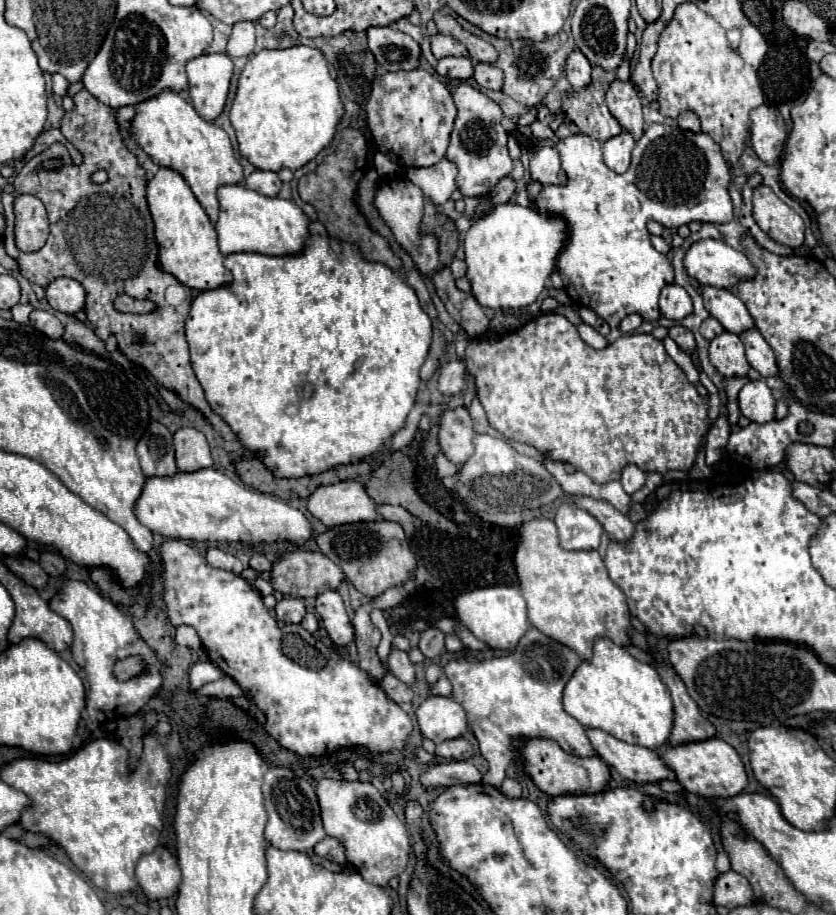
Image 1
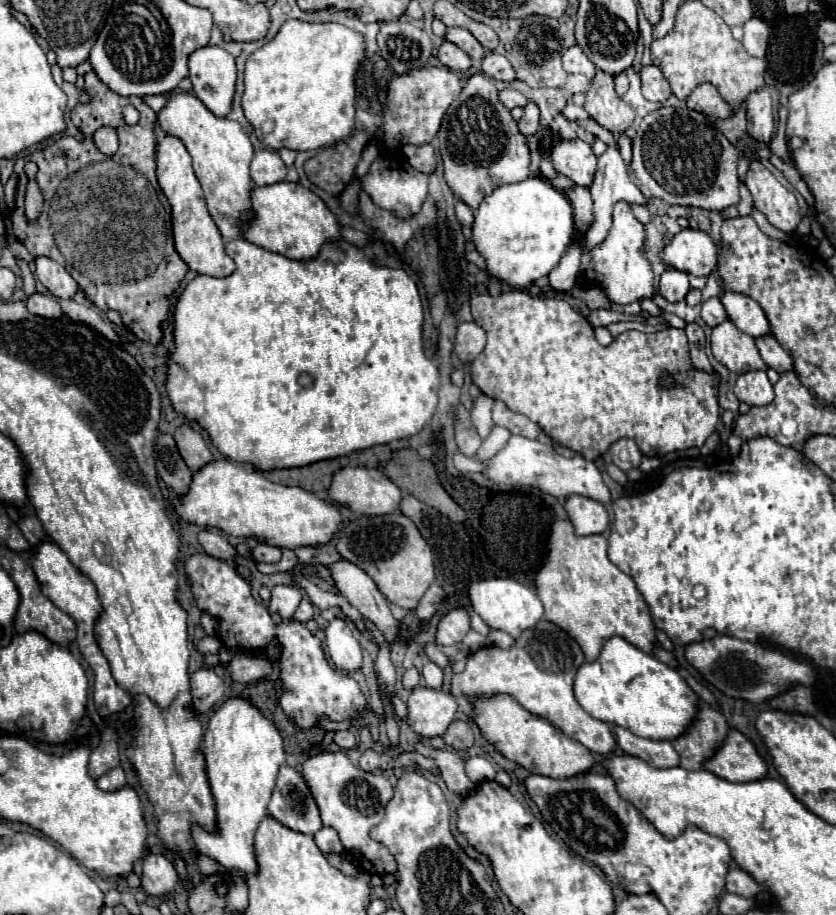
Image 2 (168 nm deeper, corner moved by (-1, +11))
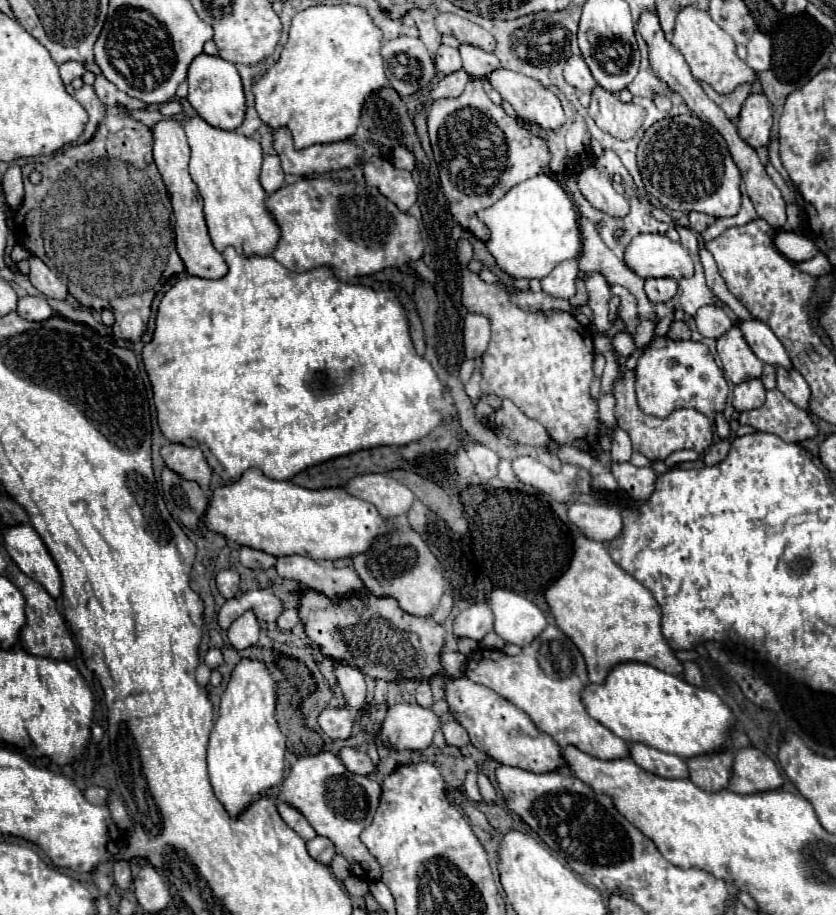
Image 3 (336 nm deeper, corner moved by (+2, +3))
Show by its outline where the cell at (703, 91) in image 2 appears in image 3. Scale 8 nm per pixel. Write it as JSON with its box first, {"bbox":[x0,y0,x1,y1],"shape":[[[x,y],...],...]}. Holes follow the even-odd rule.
{"bbox":[702,83,752,119],"shape":[[[702,83],[702,89],[704,89],[706,95],[728,115],[728,119],[734,119],[734,117],[740,113],[744,99],[750,95],[752,85],[742,85],[742,87],[738,87],[738,89],[736,89],[734,93],[730,93],[730,95],[718,95],[708,83]]]}

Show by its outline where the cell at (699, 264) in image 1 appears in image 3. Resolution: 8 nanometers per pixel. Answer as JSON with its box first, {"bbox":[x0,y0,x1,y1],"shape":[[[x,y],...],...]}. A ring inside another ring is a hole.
{"bbox":[624,233,694,279],"shape":[[[658,233],[634,237],[624,253],[624,261],[642,279],[688,279],[694,275],[694,255],[680,241]]]}

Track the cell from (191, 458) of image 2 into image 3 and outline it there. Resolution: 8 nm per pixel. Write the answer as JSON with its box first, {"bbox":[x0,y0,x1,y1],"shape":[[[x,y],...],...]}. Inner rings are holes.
{"bbox":[162,443,212,491],"shape":[[[170,443],[170,445],[162,447],[162,457],[164,457],[164,463],[172,471],[178,471],[178,475],[182,475],[184,479],[196,481],[202,487],[202,491],[210,489],[212,469],[210,469],[204,453],[198,447]]]}

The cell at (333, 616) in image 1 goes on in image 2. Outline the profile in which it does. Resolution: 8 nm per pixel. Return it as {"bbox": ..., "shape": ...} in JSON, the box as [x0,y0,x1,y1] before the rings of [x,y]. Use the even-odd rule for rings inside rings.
{"bbox":[325,619,363,673],"shape":[[[341,619],[329,621],[325,635],[329,657],[337,669],[345,673],[355,673],[357,669],[361,669],[363,655],[359,651],[359,641],[345,621]]]}

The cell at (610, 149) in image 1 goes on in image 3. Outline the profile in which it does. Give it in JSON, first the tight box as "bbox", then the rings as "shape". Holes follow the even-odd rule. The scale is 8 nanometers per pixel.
{"bbox":[542,257,578,299],"shape":[[[578,257],[562,261],[546,279],[542,279],[542,291],[550,297],[570,299],[576,293],[576,279],[578,279]]]}

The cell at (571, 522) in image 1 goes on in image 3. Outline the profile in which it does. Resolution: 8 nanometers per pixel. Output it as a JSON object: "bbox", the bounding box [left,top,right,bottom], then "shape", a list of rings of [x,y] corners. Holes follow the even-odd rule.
{"bbox":[568,503,622,541],"shape":[[[570,503],[568,519],[592,541],[612,541],[622,531],[622,517],[618,507]]]}

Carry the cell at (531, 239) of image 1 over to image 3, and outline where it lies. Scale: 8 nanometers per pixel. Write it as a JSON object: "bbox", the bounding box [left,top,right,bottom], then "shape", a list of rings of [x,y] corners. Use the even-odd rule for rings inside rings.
{"bbox":[478,173,582,279],"shape":[[[544,173],[512,187],[494,205],[478,211],[478,219],[490,231],[490,237],[484,241],[486,249],[496,259],[496,265],[514,279],[544,279],[560,261],[578,257],[582,251],[582,239],[580,239],[578,221],[576,221],[578,209],[574,207],[570,195],[560,187],[560,183]]]}

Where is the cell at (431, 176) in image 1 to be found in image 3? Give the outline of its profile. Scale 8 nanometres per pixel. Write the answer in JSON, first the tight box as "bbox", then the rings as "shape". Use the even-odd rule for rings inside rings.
{"bbox":[392,147,416,171],"shape":[[[396,147],[392,151],[392,165],[394,167],[400,167],[400,169],[406,169],[406,171],[414,171],[416,167],[416,157],[412,151],[408,151],[406,147]]]}

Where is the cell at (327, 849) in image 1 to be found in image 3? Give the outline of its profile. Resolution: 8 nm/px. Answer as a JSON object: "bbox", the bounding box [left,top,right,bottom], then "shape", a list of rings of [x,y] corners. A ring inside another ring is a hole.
{"bbox":[306,837,336,865],"shape":[[[316,837],[316,839],[308,841],[306,847],[308,847],[308,853],[310,853],[316,861],[320,861],[320,863],[324,863],[324,865],[328,865],[330,859],[334,857],[334,853],[336,853],[332,841],[326,839],[326,837]]]}

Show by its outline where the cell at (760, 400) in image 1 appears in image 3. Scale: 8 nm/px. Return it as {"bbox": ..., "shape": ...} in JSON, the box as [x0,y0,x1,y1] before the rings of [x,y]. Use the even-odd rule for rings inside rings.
{"bbox":[732,379,766,411],"shape":[[[748,379],[734,387],[732,391],[732,405],[736,411],[758,409],[766,401],[766,389],[760,379]]]}

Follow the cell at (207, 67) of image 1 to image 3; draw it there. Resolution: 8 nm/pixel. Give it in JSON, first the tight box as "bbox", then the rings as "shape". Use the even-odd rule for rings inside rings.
{"bbox":[188,55,244,131],"shape":[[[198,55],[194,57],[194,61],[190,63],[188,69],[188,101],[190,105],[196,109],[196,113],[210,123],[212,127],[218,129],[228,129],[234,131],[242,119],[244,119],[244,91],[242,91],[242,81],[240,75],[234,67],[234,63],[222,59],[222,57],[212,57],[212,55]]]}

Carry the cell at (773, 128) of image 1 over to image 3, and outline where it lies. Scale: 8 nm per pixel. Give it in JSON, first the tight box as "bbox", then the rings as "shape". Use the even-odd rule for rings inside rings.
{"bbox":[738,93,773,149],"shape":[[[750,93],[740,111],[738,133],[754,149],[770,143],[770,127],[773,125],[770,101],[764,93]]]}

